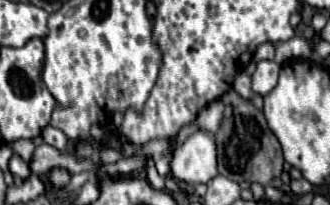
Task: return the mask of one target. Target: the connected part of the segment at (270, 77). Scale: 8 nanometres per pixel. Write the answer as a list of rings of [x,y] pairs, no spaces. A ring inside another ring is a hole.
[[[263,60],[263,62],[259,62],[255,74],[251,76],[251,80],[253,80],[253,92],[261,94],[261,96],[265,96],[267,92],[271,92],[273,86],[277,84],[279,70],[281,70],[281,66],[275,60]]]

